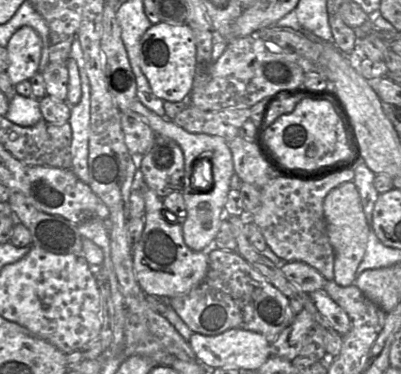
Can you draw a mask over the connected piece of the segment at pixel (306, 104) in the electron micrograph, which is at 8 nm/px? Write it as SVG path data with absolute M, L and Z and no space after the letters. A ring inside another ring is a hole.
M301 99L293 112L268 125L264 139L275 160L291 169L317 171L343 162L350 155L342 122L332 104L326 100Z

